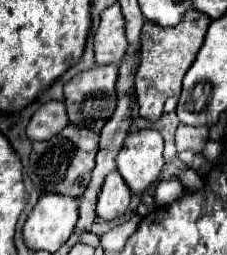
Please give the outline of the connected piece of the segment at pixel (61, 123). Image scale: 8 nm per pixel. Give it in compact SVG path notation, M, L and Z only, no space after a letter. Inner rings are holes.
M46 101L30 119L26 127L26 135L32 141L46 141L54 137L58 131L62 131L68 125L66 105L64 101Z

